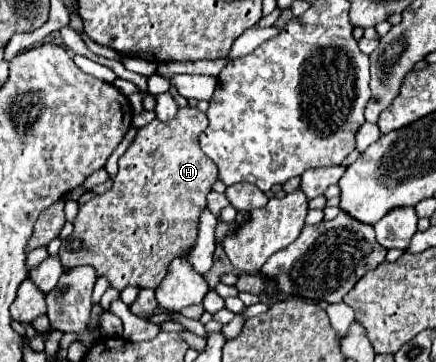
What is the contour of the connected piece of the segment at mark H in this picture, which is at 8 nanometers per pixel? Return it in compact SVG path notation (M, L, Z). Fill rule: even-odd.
M180 107L174 119L154 119L146 127L138 129L134 143L118 161L118 173L112 179L112 189L80 205L78 217L74 221L74 231L62 241L60 247L62 267L72 269L90 265L96 269L98 277L106 277L118 291L124 291L124 287L128 285L134 285L138 289L158 289L168 273L172 259L176 255L188 259L198 237L200 213L206 209L206 195L218 181L218 169L214 161L202 153L198 143L198 137L206 129L206 125L206 113L202 113L198 107Z

